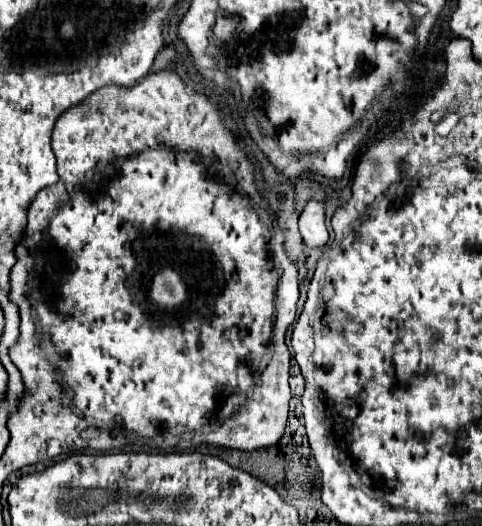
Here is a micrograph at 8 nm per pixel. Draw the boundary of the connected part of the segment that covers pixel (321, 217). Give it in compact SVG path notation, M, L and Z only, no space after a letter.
M310 199L300 215L300 233L306 245L320 247L328 241L328 229L326 229L326 215L324 205L316 199Z

